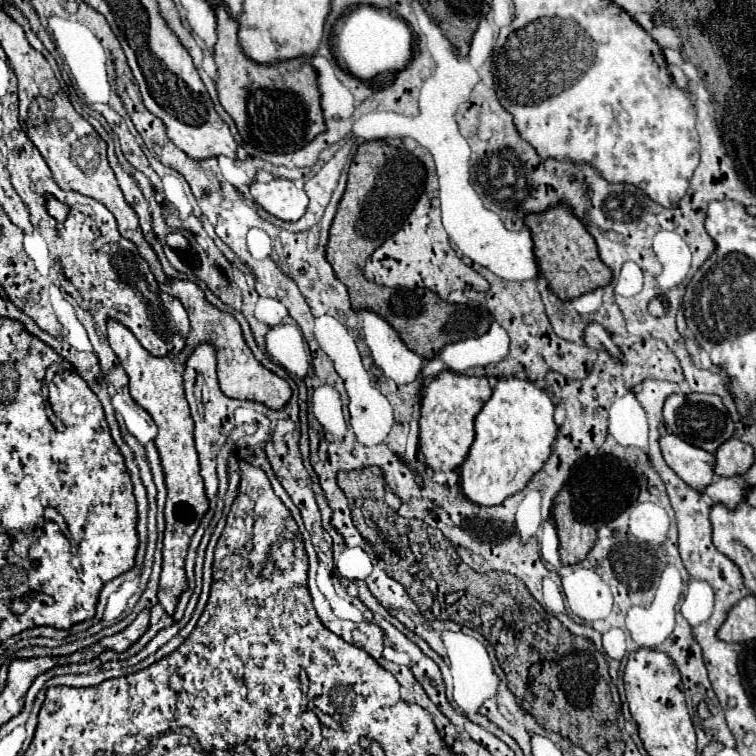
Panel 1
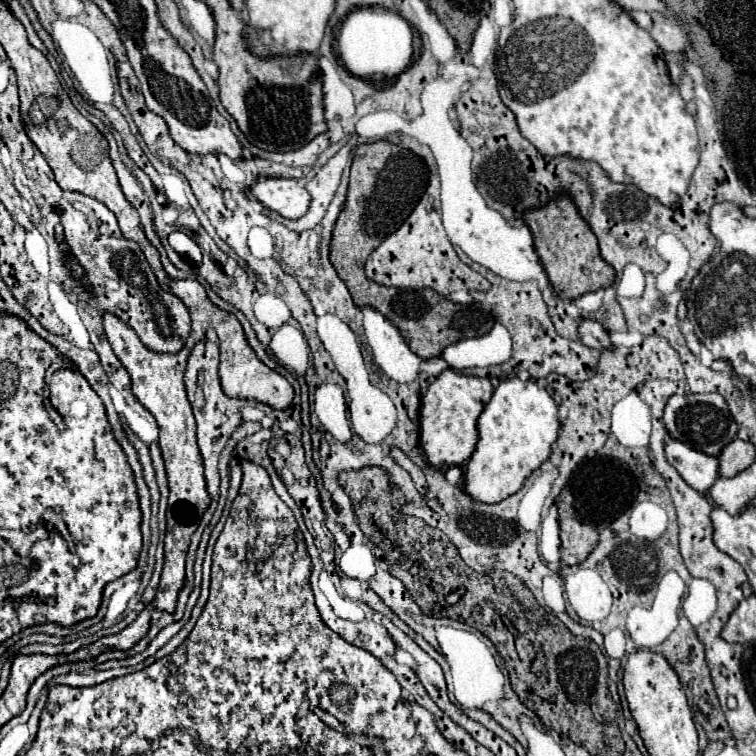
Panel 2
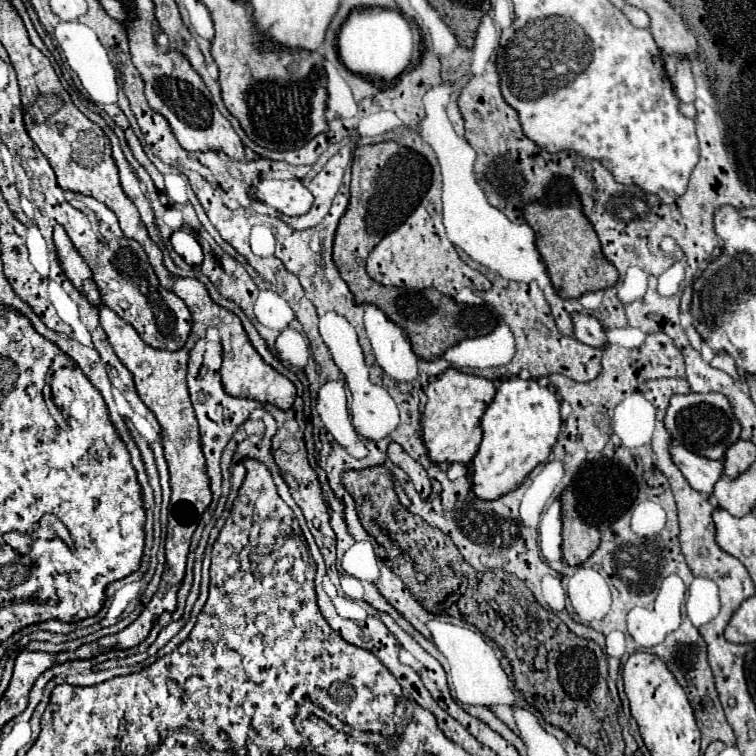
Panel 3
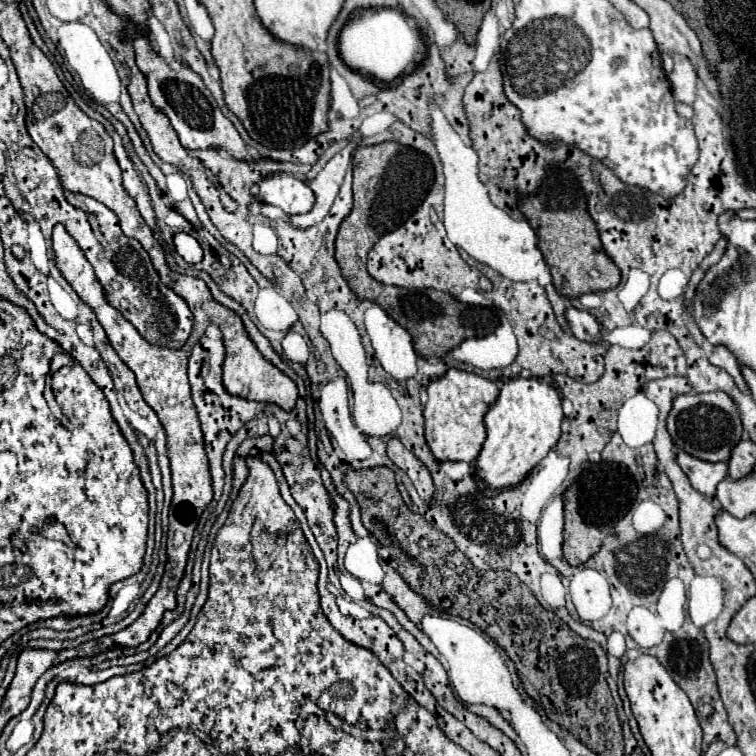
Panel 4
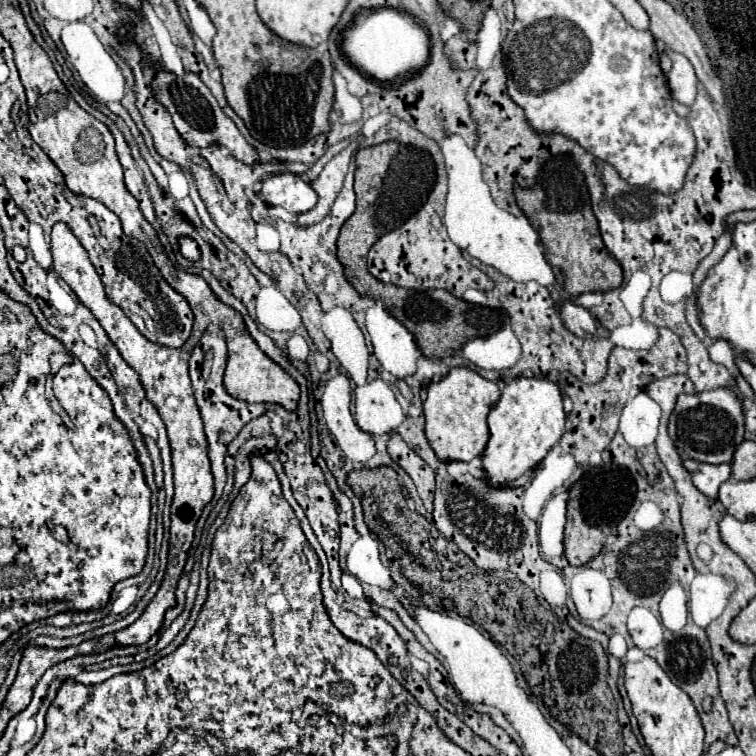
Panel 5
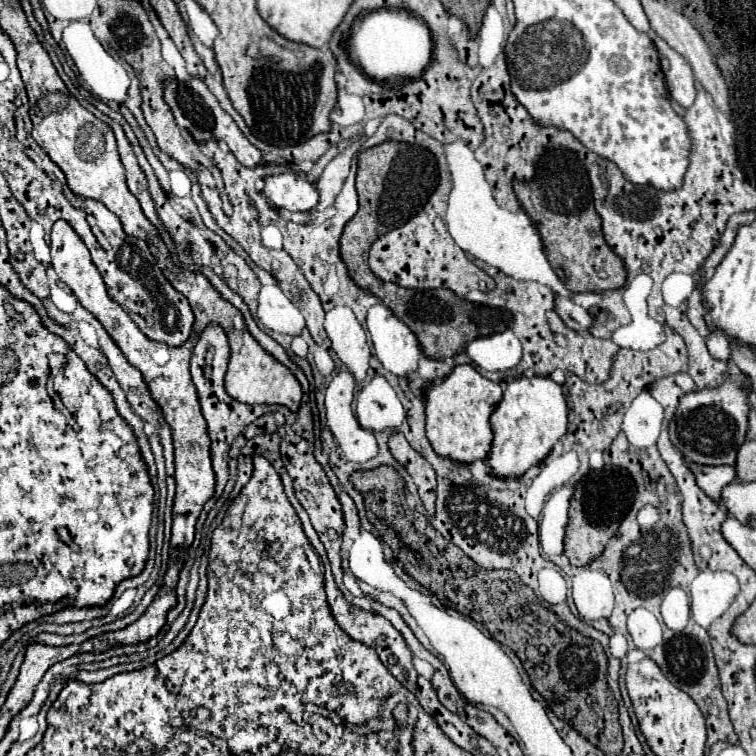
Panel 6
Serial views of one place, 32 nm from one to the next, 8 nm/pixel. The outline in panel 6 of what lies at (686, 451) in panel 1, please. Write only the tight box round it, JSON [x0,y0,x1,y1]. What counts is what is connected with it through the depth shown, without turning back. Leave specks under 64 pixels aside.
[690,464,736,502]

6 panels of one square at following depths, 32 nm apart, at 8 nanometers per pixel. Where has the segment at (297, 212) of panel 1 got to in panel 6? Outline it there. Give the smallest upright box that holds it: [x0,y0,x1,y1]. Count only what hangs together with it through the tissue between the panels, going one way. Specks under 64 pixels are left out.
[264,172,318,212]

